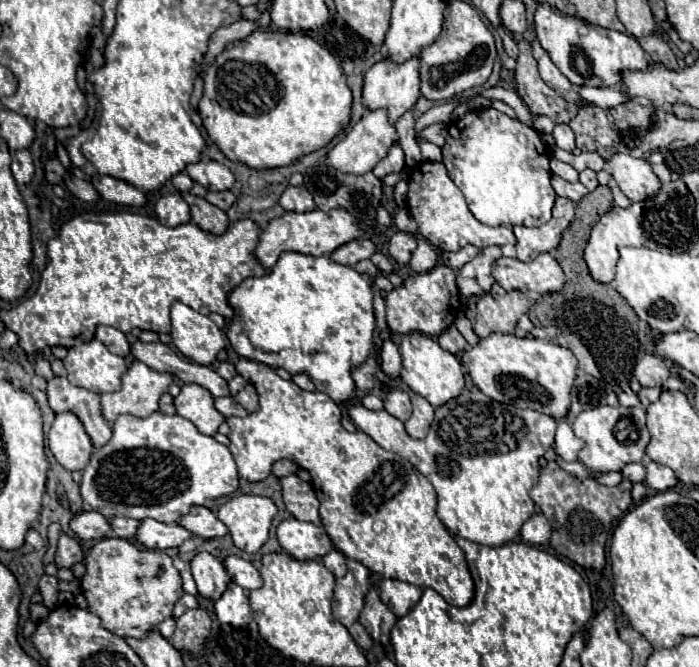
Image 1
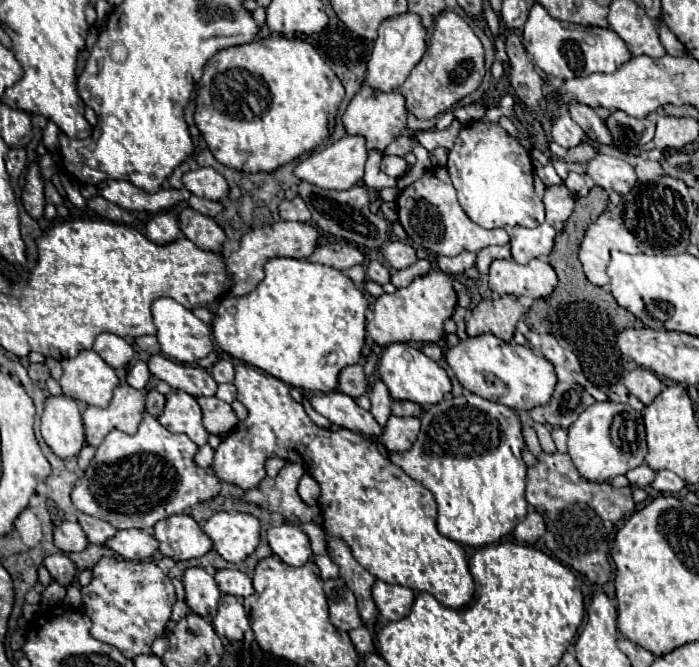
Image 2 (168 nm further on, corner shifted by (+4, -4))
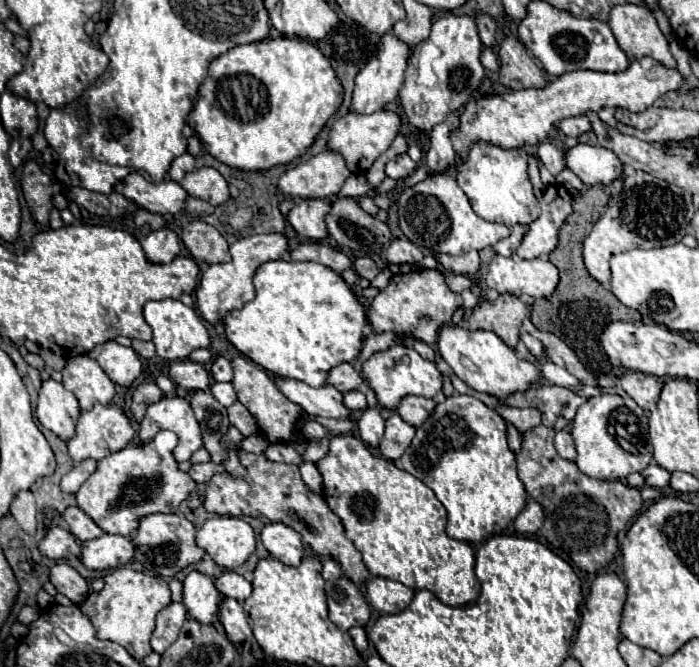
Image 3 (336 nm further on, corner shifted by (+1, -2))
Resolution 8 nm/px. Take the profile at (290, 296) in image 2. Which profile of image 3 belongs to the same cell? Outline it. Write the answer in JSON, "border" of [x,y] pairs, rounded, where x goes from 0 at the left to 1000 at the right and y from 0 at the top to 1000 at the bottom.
{"border":[[[391,390],[368,402],[365,435],[368,444],[345,465],[322,471],[319,483],[325,510],[365,546],[376,549],[382,558],[399,567],[431,570],[454,582],[468,576],[465,567],[474,552],[491,543],[505,543],[514,534],[519,519],[519,492],[525,486],[522,462],[482,408],[471,405],[456,393]]]}

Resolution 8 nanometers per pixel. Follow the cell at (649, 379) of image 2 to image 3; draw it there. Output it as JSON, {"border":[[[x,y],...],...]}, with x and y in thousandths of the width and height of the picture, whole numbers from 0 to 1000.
{"border":[[[897,558],[894,564],[888,564],[888,579],[923,618],[937,615],[943,588],[948,582],[940,564],[920,558]]]}

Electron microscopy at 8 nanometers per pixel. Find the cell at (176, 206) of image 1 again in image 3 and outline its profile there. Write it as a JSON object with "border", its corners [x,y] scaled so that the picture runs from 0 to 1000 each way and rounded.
{"border":[[[245,342],[219,345],[205,363],[202,363],[210,387],[225,396],[239,396],[256,381],[256,357]]]}

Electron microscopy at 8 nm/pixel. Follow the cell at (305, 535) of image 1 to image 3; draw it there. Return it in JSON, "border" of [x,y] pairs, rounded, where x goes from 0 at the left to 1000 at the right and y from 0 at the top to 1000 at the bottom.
{"border":[[[385,783],[373,798],[373,813],[391,837],[411,849],[428,849],[433,840],[436,816],[431,813],[431,801],[425,801],[416,789]]]}

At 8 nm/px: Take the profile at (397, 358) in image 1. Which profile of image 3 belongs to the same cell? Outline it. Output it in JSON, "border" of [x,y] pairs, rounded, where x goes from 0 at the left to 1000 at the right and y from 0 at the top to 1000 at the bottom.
{"border":[[[525,612],[519,615],[516,627],[511,630],[514,636],[514,648],[522,666],[528,666],[531,672],[536,672],[551,648],[551,627],[545,624],[545,618],[539,612]]]}

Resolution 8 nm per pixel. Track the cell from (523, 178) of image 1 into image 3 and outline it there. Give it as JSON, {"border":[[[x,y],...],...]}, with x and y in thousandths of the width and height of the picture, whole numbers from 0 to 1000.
{"border":[[[680,213],[671,222],[668,240],[651,255],[651,270],[668,291],[682,324],[722,339],[757,336],[771,327],[774,312],[754,264],[754,237],[757,234],[748,222],[717,225],[714,219],[700,219],[700,213]]]}

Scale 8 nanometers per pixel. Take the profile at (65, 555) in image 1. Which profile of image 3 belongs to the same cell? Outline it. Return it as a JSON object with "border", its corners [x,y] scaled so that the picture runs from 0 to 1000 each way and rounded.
{"border":[[[82,843],[73,852],[73,873],[82,888],[93,891],[104,903],[119,903],[119,891],[127,888],[127,876],[122,873],[122,867],[96,843]]]}

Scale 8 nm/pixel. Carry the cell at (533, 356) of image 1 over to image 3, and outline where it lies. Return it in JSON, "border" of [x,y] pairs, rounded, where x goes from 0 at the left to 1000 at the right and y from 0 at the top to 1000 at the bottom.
{"border":[[[634,489],[628,498],[628,531],[648,552],[648,558],[682,588],[697,588],[711,597],[728,597],[728,591],[757,585],[777,567],[771,549],[760,540],[742,537],[711,501],[697,495],[662,495],[657,489]]]}

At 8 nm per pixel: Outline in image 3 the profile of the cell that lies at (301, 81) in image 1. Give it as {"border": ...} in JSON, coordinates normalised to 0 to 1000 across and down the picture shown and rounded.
{"border":[[[399,54],[336,69],[310,84],[299,99],[299,114],[285,129],[285,147],[270,171],[270,186],[313,243],[339,255],[385,255],[436,231],[488,153],[491,129],[459,75],[439,60]]]}

